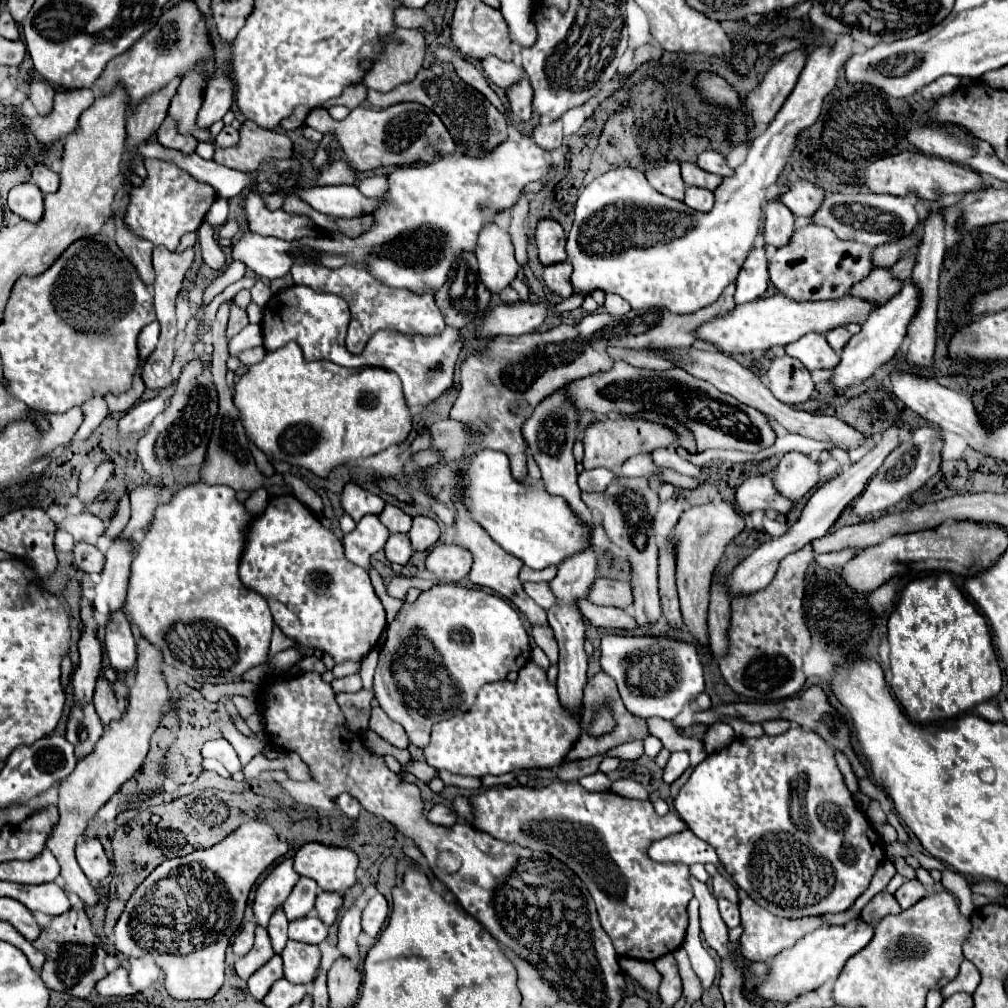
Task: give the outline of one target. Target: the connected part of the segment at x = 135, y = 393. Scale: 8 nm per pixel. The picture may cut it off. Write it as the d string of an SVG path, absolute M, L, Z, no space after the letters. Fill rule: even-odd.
M137 377L137 383L133 383L133 389L125 391L125 395L107 395L105 397L109 411L119 411L119 413L129 411L137 403L137 399L141 397L143 391L145 391L145 385L143 385L141 377Z

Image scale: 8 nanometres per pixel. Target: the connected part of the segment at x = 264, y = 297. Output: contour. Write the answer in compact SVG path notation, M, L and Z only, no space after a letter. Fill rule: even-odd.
M259 279L259 281L255 281L255 285L251 287L251 295L253 295L253 301L263 307L263 305L271 299L273 291L271 291L271 287L269 287L267 283L263 283L263 281Z

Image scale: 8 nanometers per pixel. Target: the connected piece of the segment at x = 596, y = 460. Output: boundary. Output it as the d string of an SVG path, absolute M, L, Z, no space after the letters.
M607 417L605 421L595 421L587 425L583 433L583 447L585 447L583 465L585 469L595 469L595 467L615 469L615 467L621 467L631 455L651 453L653 449L659 449L659 447L671 447L673 443L677 443L677 439L679 435L663 423L631 419L631 417L617 417L617 419Z

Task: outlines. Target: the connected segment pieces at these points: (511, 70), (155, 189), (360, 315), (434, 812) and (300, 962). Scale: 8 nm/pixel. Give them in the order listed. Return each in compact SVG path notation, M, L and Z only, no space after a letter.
M487 57L483 63L483 69L487 73L487 77L497 85L501 87L503 91L507 91L509 87L513 87L515 83L519 83L523 79L523 71L517 69L511 61L501 61L501 59L495 59L495 57Z
M147 159L147 179L141 187L133 187L131 201L125 213L125 225L135 231L135 235L149 239L153 245L165 245L167 249L175 251L179 239L189 233L197 231L203 223L205 211L217 199L217 193L207 183L195 181L187 171L177 169L173 163L165 163L159 159Z
M293 265L293 273L297 285L307 285L319 293L335 293L349 303L351 323L347 333L347 349L351 353L361 353L367 341L381 329L399 331L405 335L439 335L445 329L443 315L435 305L433 295L409 295L409 291L389 291L383 283L377 283L365 271L353 271L353 267L327 269L315 265Z
M435 805L427 815L427 821L431 821L433 825L441 825L441 827L451 827L457 821L457 815L451 807L445 805Z
M289 939L285 949L281 951L283 963L285 963L285 977L291 983L309 983L313 981L313 975L321 961L321 951L317 945L301 943Z

